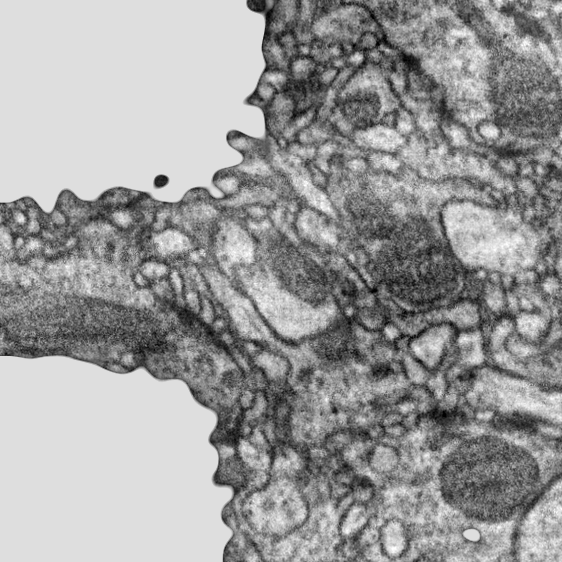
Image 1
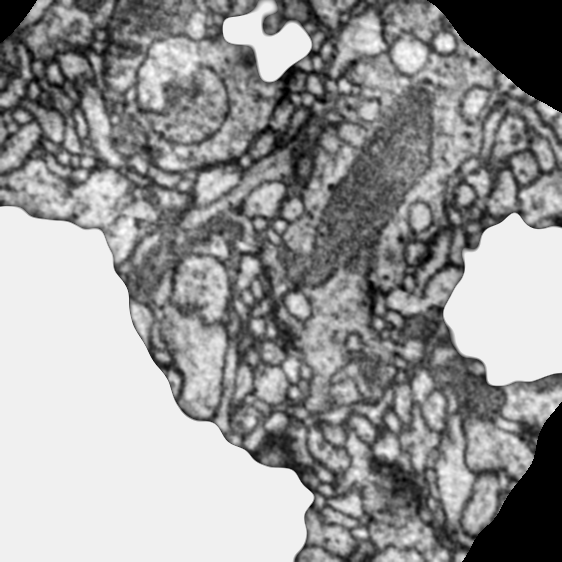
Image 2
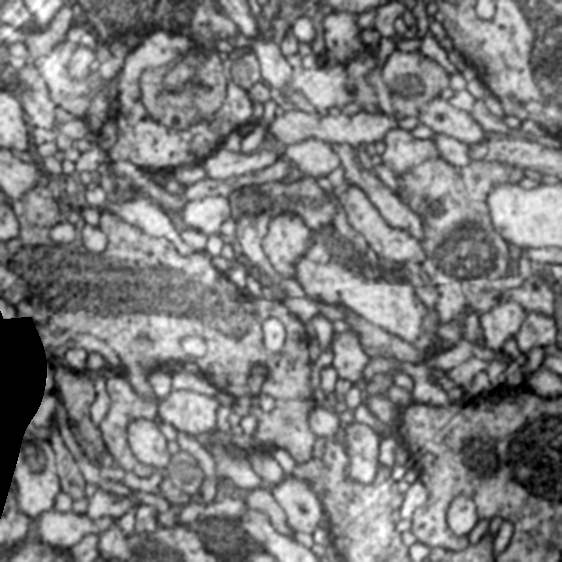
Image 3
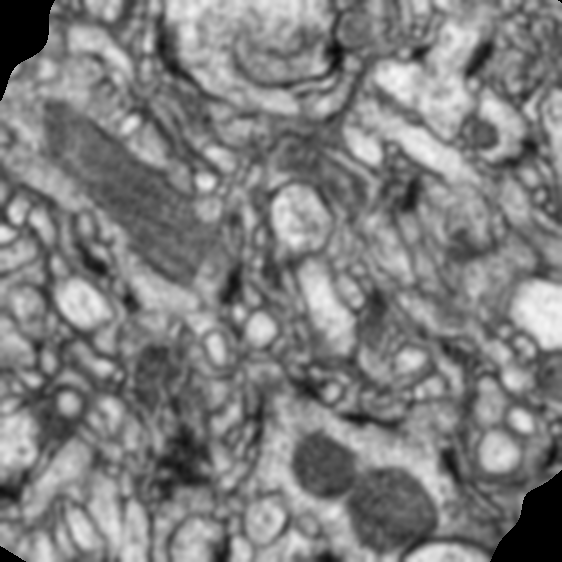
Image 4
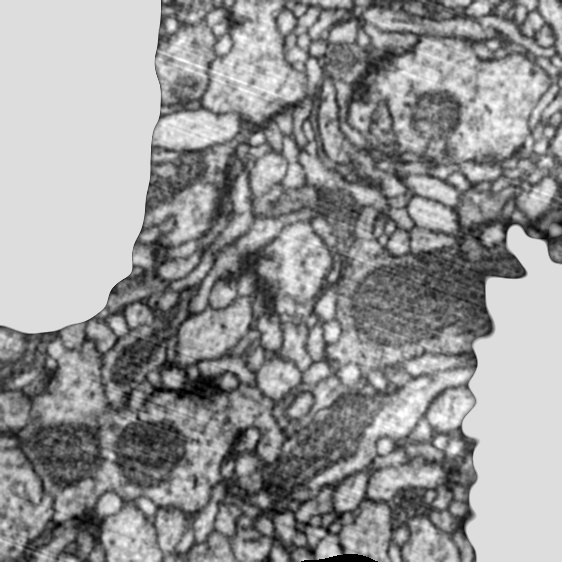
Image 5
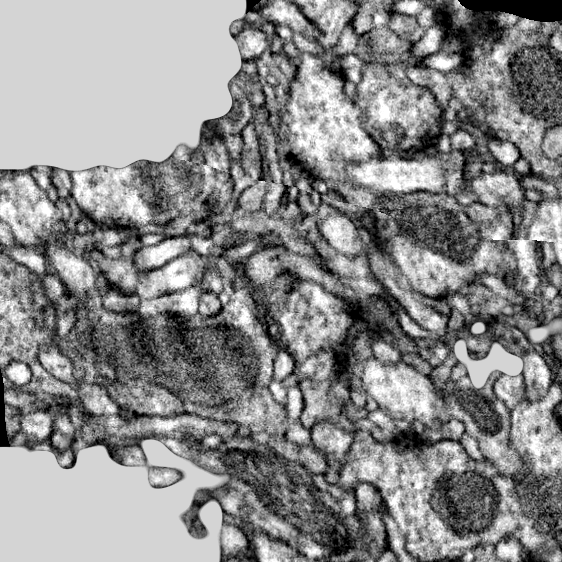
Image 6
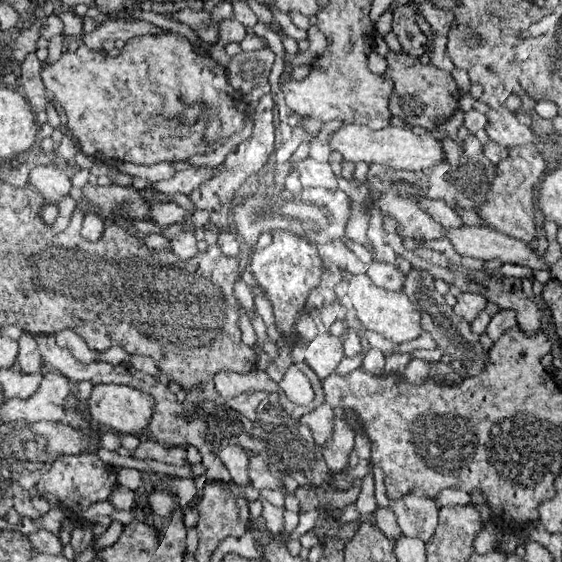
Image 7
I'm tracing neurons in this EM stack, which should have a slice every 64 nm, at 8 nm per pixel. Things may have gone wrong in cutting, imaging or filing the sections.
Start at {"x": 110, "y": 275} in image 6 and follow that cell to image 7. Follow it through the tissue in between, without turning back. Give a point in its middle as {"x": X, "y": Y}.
{"x": 106, "y": 199}

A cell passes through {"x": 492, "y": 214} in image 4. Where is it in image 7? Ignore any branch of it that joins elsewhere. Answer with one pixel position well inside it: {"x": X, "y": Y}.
{"x": 494, "y": 153}

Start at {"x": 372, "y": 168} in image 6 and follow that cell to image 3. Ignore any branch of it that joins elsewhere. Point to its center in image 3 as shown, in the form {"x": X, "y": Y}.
{"x": 364, "y": 129}

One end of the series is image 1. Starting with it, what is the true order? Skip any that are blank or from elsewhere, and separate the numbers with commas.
1, 3, 2, 4, 7, 5, 6

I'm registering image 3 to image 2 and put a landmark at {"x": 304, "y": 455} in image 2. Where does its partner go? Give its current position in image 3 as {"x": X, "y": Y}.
{"x": 384, "y": 438}

